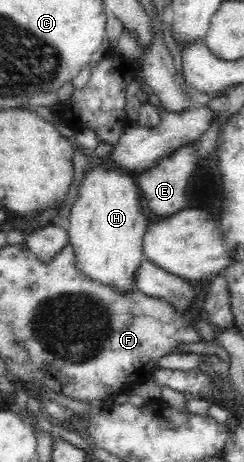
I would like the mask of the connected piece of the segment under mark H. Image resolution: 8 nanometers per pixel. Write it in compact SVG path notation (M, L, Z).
M95 166L84 171L83 181L78 191L79 197L73 203L73 208L64 225L68 233L68 242L75 250L75 266L89 278L121 290L121 294L137 290L136 271L145 259L142 243L151 216L145 209L146 205L140 202L143 196L135 179L127 172L115 168Z

